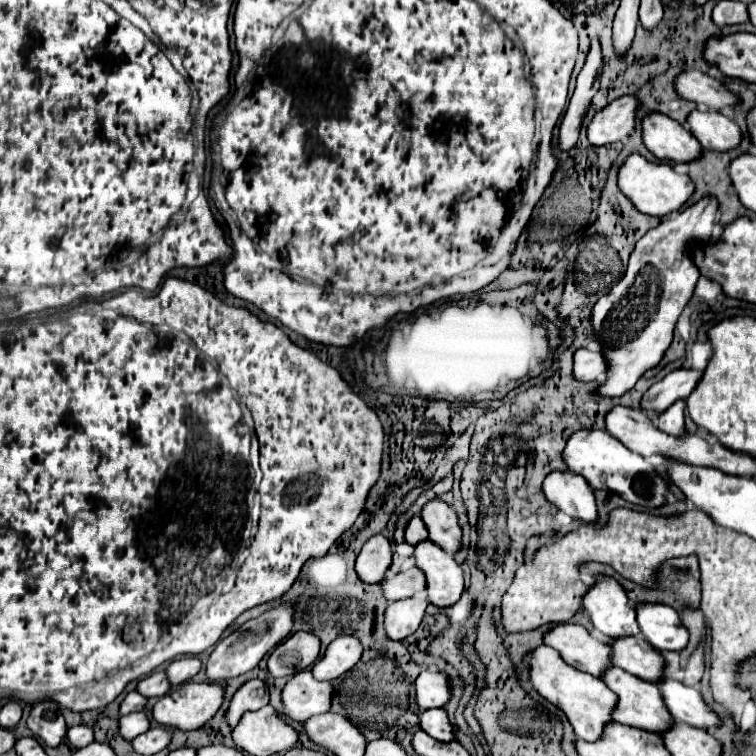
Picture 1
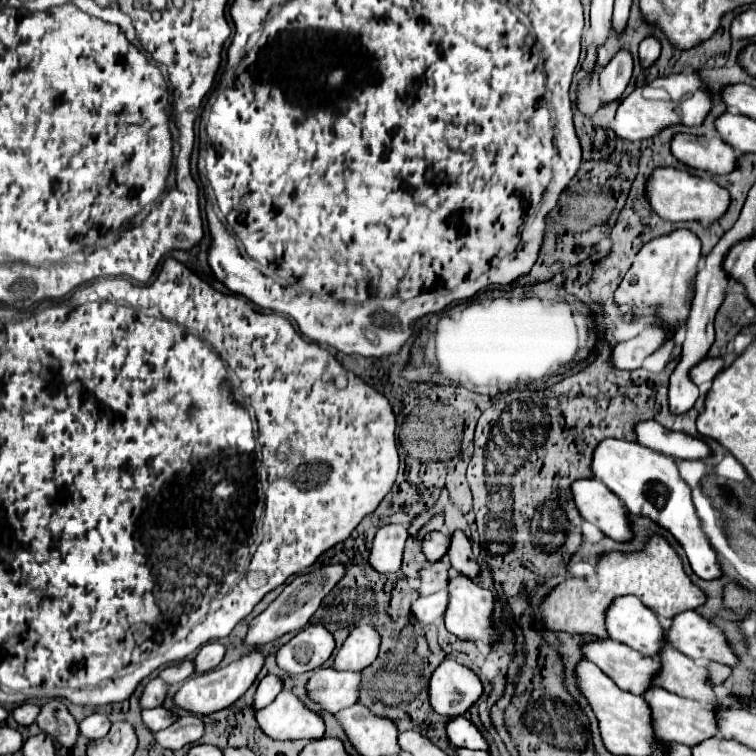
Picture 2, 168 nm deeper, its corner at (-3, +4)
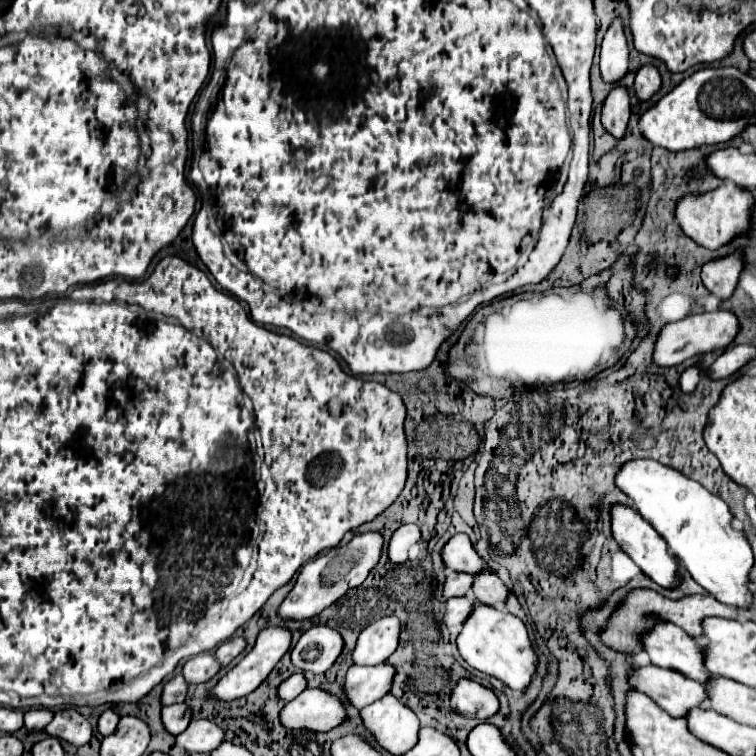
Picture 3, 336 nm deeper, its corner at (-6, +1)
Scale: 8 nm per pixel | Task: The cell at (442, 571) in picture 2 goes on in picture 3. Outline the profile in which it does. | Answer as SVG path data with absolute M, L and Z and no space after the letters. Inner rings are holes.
M451 572L445 578L443 584L443 596L451 598L451 596L463 596L473 584L473 576L465 574L465 572Z

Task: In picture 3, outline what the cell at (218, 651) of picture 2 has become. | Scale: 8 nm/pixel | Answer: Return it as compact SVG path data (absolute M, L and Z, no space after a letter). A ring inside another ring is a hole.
M231 638L215 650L215 658L219 660L221 666L227 666L237 654L243 652L243 648L245 648L245 638Z

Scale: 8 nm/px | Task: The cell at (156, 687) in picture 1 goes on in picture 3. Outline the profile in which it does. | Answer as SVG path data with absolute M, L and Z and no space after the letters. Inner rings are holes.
M203 652L203 654L197 654L191 660L187 660L183 664L181 674L187 684L201 684L201 682L207 682L209 678L213 678L219 672L219 668L221 666L215 660L215 656L211 652Z

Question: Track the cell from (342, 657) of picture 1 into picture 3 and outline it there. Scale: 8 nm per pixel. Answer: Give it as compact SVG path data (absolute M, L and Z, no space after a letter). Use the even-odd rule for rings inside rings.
M395 616L381 618L369 624L357 638L353 650L353 664L377 666L385 662L397 648L399 642L399 620Z

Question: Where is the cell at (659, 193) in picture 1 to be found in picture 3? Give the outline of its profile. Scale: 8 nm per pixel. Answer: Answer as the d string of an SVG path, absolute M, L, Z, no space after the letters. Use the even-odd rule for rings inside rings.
M723 184L717 190L711 190L709 194L685 194L685 198L679 198L675 218L689 238L693 238L697 244L709 250L715 250L747 228L751 206L751 192L739 190L735 184Z

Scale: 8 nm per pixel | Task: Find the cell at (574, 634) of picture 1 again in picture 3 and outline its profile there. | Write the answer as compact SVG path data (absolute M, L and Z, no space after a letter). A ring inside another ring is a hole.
M653 664L635 666L629 674L629 686L653 698L657 706L675 718L683 718L687 710L695 706L709 708L705 704L707 694L701 682L693 682L675 670L657 668Z

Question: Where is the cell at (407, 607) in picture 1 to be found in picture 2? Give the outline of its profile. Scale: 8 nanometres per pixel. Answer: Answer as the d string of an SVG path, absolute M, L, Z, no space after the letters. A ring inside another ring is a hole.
M438 591L434 595L428 597L420 597L414 605L412 605L412 617L416 617L422 625L434 623L438 619L444 617L448 607L448 593L446 591Z

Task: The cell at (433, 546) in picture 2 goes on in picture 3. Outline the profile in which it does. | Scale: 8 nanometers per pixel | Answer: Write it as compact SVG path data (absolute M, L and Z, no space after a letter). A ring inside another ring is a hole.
M455 534L453 538L449 538L449 542L441 548L441 560L447 568L457 572L475 574L481 568L487 568L487 564L471 548L471 540L465 534Z

